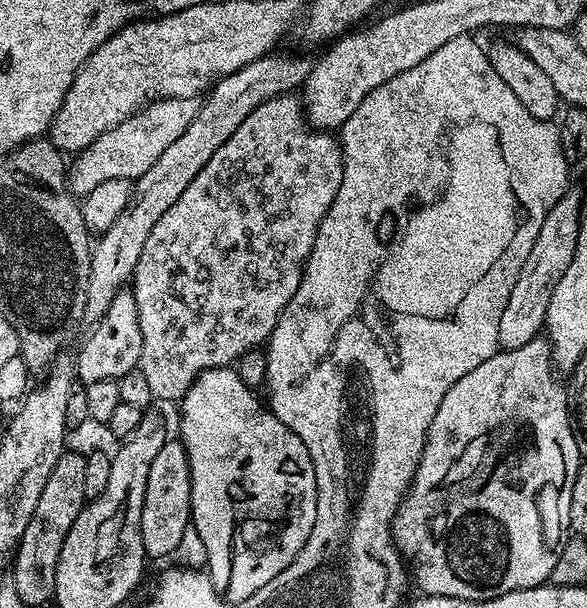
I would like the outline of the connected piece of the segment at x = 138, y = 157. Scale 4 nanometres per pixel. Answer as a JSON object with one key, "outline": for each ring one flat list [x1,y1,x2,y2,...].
{"outline":[[163,97,141,106,136,113,132,113,123,123,103,131,95,143,81,150,72,158,67,169,69,191,74,197,83,199,99,183,107,183,107,179,136,179,151,171,155,159,191,127,191,119,195,119,197,97]]}

